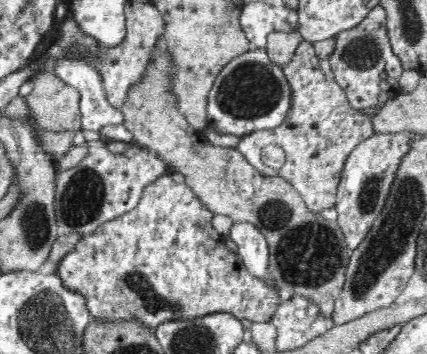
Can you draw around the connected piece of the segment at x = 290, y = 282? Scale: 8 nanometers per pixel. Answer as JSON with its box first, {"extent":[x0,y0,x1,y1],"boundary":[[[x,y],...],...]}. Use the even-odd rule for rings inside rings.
{"extent":[122,38,351,317],"boundary":[[[159,38],[150,61],[146,65],[146,73],[126,93],[126,103],[122,105],[124,126],[134,134],[136,143],[156,151],[166,162],[169,171],[182,173],[185,184],[201,198],[213,215],[227,215],[233,223],[246,221],[255,225],[266,238],[269,247],[269,273],[275,279],[275,285],[280,289],[280,296],[285,300],[300,295],[316,303],[326,317],[332,317],[336,303],[345,284],[345,275],[351,257],[351,251],[346,243],[344,232],[337,222],[327,221],[321,214],[312,213],[298,195],[295,187],[280,176],[264,177],[258,173],[236,148],[218,145],[214,147],[209,138],[200,137],[200,131],[190,127],[186,118],[177,109],[177,94],[173,93],[173,65],[169,57],[165,38]]]}

